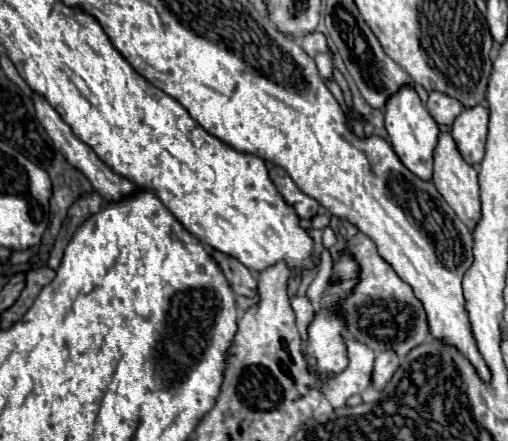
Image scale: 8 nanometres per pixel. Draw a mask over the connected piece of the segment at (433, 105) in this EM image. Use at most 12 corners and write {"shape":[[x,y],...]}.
{"shape":[[432,91],[426,107],[438,125],[450,127],[462,111],[456,99]]}

